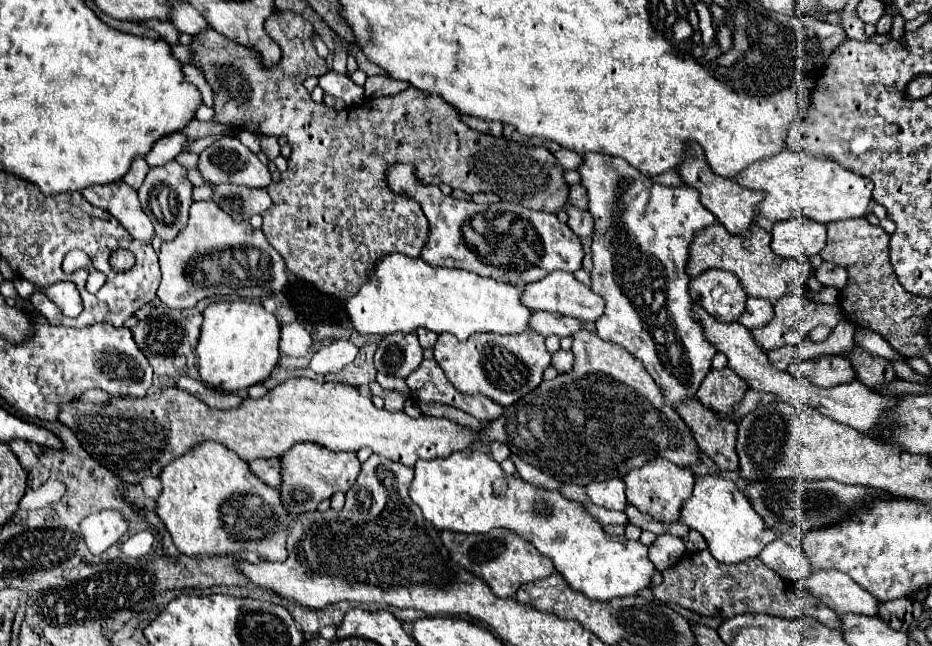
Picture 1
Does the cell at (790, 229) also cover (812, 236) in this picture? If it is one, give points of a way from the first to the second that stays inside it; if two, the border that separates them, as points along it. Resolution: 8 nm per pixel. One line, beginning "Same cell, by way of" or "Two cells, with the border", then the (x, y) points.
Same cell, by way of (804, 235)

